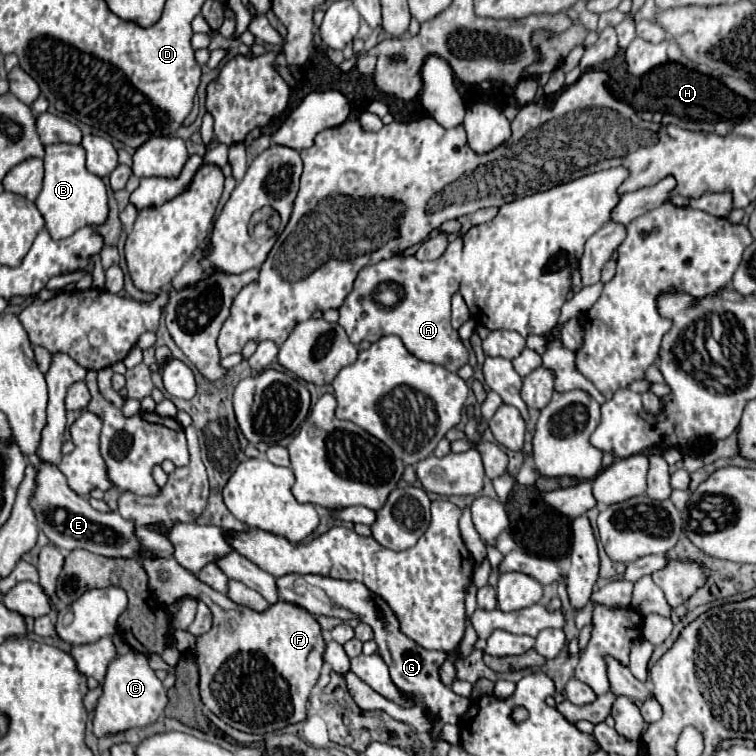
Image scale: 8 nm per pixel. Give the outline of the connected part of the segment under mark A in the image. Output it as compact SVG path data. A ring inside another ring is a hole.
M457 237L435 261L419 261L413 255L393 255L375 265L367 265L359 271L353 291L339 307L339 325L347 331L351 343L377 341L383 335L399 335L405 347L423 361L443 365L449 371L457 371L469 361L469 351L459 339L459 333L451 327L451 297L459 291L461 281L461 255L463 239ZM381 291L393 291L391 297L383 297Z

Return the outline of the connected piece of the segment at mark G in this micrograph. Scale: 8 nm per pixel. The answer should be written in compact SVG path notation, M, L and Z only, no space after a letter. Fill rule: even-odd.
M283 575L277 579L279 587L279 597L285 603L293 603L297 607L303 607L311 615L329 615L329 617L339 617L343 621L347 619L357 619L367 623L373 633L375 633L375 643L379 647L379 655L383 661L389 665L389 673L393 683L409 695L413 701L421 701L429 715L433 715L437 721L431 731L431 739L437 737L439 729L445 723L459 723L459 717L469 709L471 699L461 697L451 691L451 687L443 685L439 681L437 669L441 663L447 659L443 651L429 651L425 647L417 647L413 639L409 639L401 629L399 629L399 619L393 615L391 607L373 591L369 591L363 583L359 581L339 581L331 577L321 577L321 575Z

